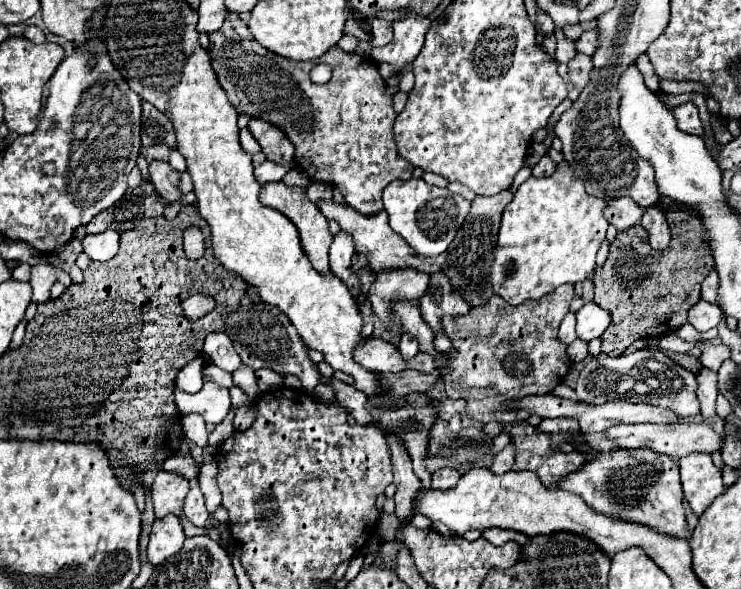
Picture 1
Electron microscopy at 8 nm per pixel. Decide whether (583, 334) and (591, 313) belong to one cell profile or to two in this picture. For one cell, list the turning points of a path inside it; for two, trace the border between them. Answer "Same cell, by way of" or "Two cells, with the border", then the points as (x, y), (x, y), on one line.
Same cell, by way of (588, 324)

